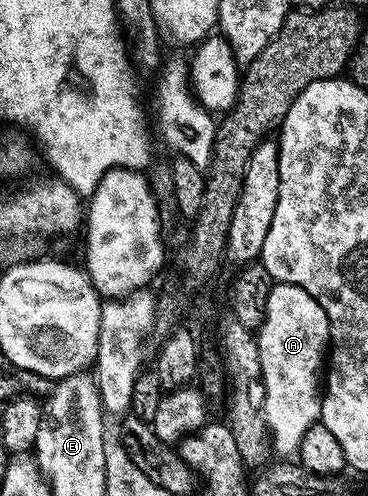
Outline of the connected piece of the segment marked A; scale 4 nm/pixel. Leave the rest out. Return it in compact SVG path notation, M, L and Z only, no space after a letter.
M278 282L271 287L265 302L264 323L254 337L260 357L260 380L264 384L264 424L268 427L271 449L295 455L302 436L320 422L322 371L330 346L328 317L310 292L289 282Z

